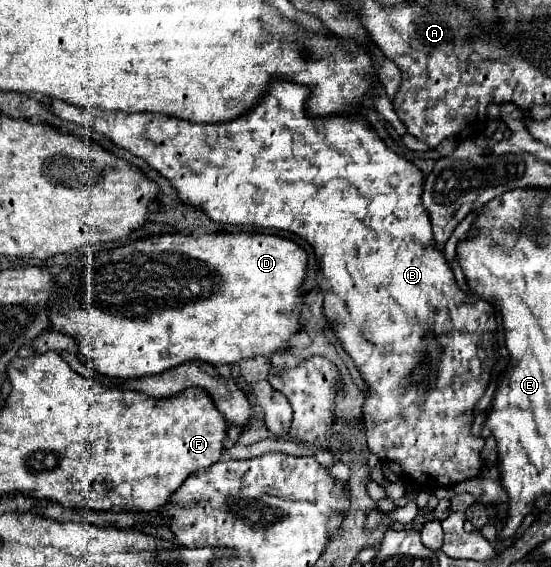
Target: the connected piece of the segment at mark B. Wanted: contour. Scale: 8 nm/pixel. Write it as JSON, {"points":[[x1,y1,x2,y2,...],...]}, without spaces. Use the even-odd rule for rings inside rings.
{"points":[[275,81,269,87,269,93,261,99,261,103,251,109,249,113,245,113,239,119,227,121,227,123,219,123,219,125,201,125,201,123,189,123,177,117,169,117,163,113,123,113,123,111,101,111,101,109,85,109,85,107,75,107,69,103,63,103,59,99,45,99,43,103,47,105,49,111,53,111,55,115,59,115,65,121,71,123,79,123,83,127,91,127,103,135,107,135,117,147,127,149,129,153,133,153,135,157,141,157,143,161,147,161,147,165,155,171,159,171,165,179,171,181,173,189,177,191,177,197,181,199,181,203,201,209,207,213,209,219,217,221,217,223,229,223,229,225,257,225,257,227,279,227,283,231,295,233,299,237,303,237,315,251,315,257,319,261,319,277,317,277,317,285,323,293,323,315,325,319,331,323,331,329,335,331,337,339,341,341,343,349,351,355,355,367,359,369,363,381,367,383,367,399,363,403,363,423,365,423,365,435,367,435,367,447,371,453,375,453,379,457,379,461,395,461,401,465,401,479,411,481,411,483,427,483,427,485,437,485,437,487,455,487,457,483,469,481,473,479,479,471,481,471,481,451,485,445,485,439,481,435,473,435,471,433,471,415,481,399,481,395,487,389,489,383,489,375,491,369,497,361,497,353,493,353,491,343,495,343,495,331,497,331,497,321,495,321,495,313,491,305,483,305,483,299,473,299,473,295,461,293,459,295,459,286,455,276,452,273,450,265,445,261,443,251,437,249,435,237,433,237,433,229,431,229,431,219,429,213,425,211,423,203,421,203,421,195,423,195,423,173,415,167,415,164,397,153,389,155,389,163,385,163,385,143,377,137,377,133,367,127,367,123,359,117,329,117,329,119,311,119,305,115,305,99,309,97,309,87,305,85,297,85,291,81],[427,335,433,335,437,339,439,345,439,361,437,361,437,379,433,383,433,387,429,385,429,369,431,369,431,355,429,355,429,343,427,343],[471,359,481,361,483,365,483,373,479,379,473,379,471,371,469,371,469,361],[425,367,427,373,423,377,421,383,413,381,413,373]]}

